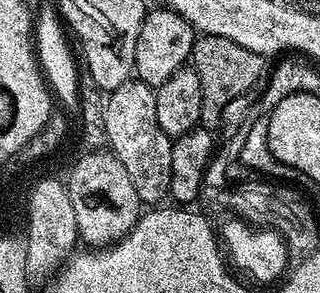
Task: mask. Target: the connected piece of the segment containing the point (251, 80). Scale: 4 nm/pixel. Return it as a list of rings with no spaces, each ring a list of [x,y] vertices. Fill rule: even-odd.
[[[199,35],[191,46],[190,66],[195,68],[197,78],[201,80],[201,117],[200,124],[208,129],[215,129],[223,110],[234,99],[239,99],[259,78],[262,80],[264,56],[253,53],[253,49],[245,49],[245,45],[237,45],[237,41],[229,41],[229,37],[216,35]]]

